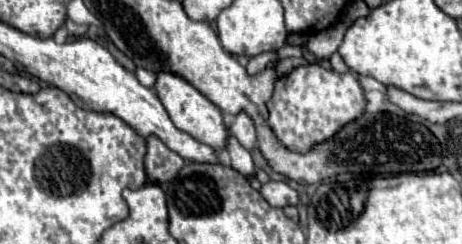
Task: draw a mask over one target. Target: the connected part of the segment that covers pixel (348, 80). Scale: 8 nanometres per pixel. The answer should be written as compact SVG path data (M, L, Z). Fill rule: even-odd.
M313 62L277 78L273 96L267 102L267 110L267 124L275 132L277 140L293 152L309 152L337 134L337 130L345 128L349 122L365 114L367 100L363 96L357 74L337 74L335 70L327 70L321 64Z

